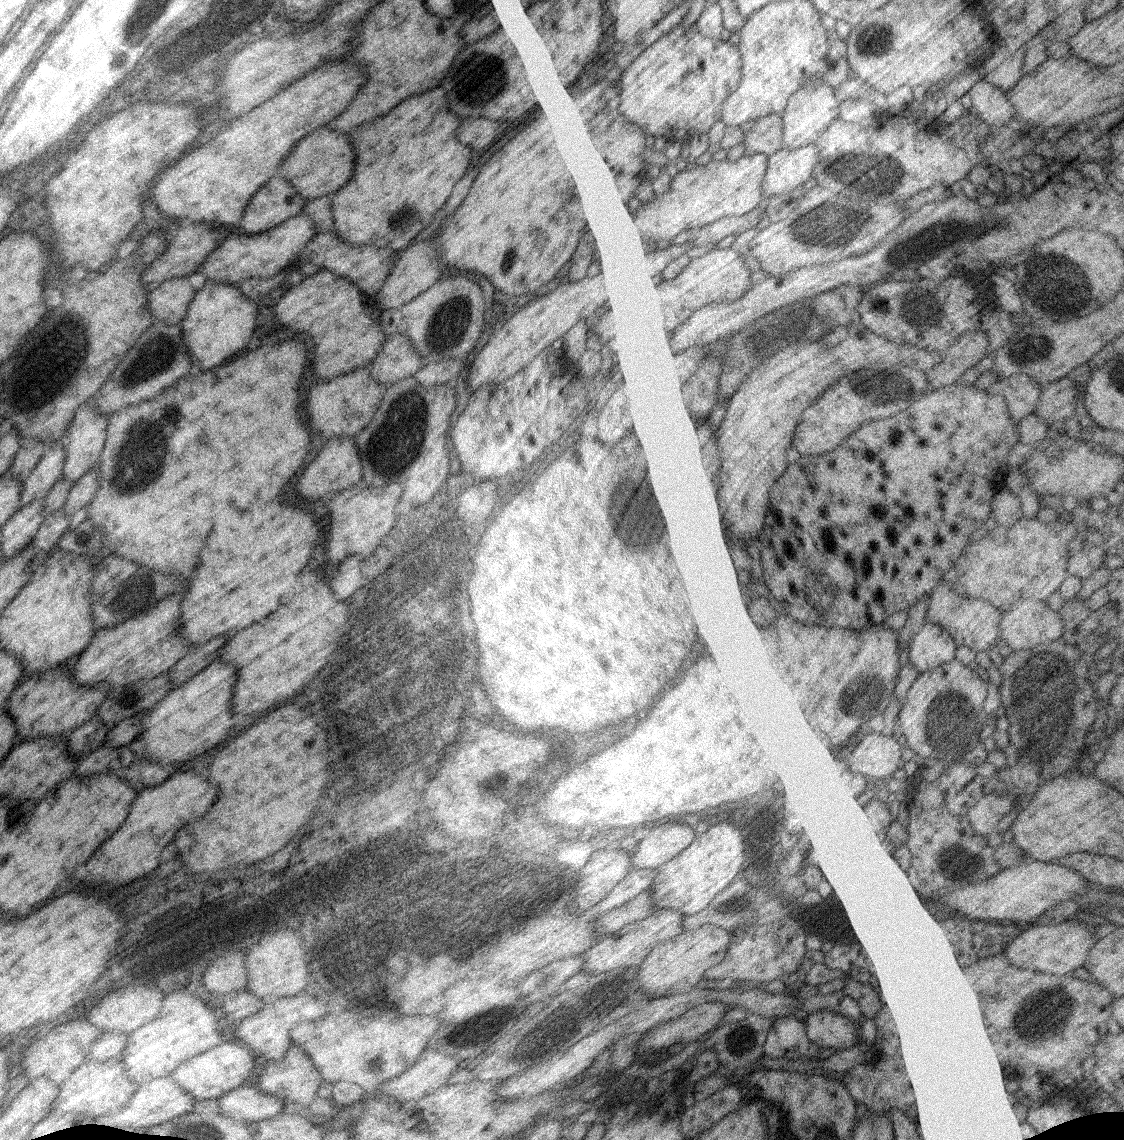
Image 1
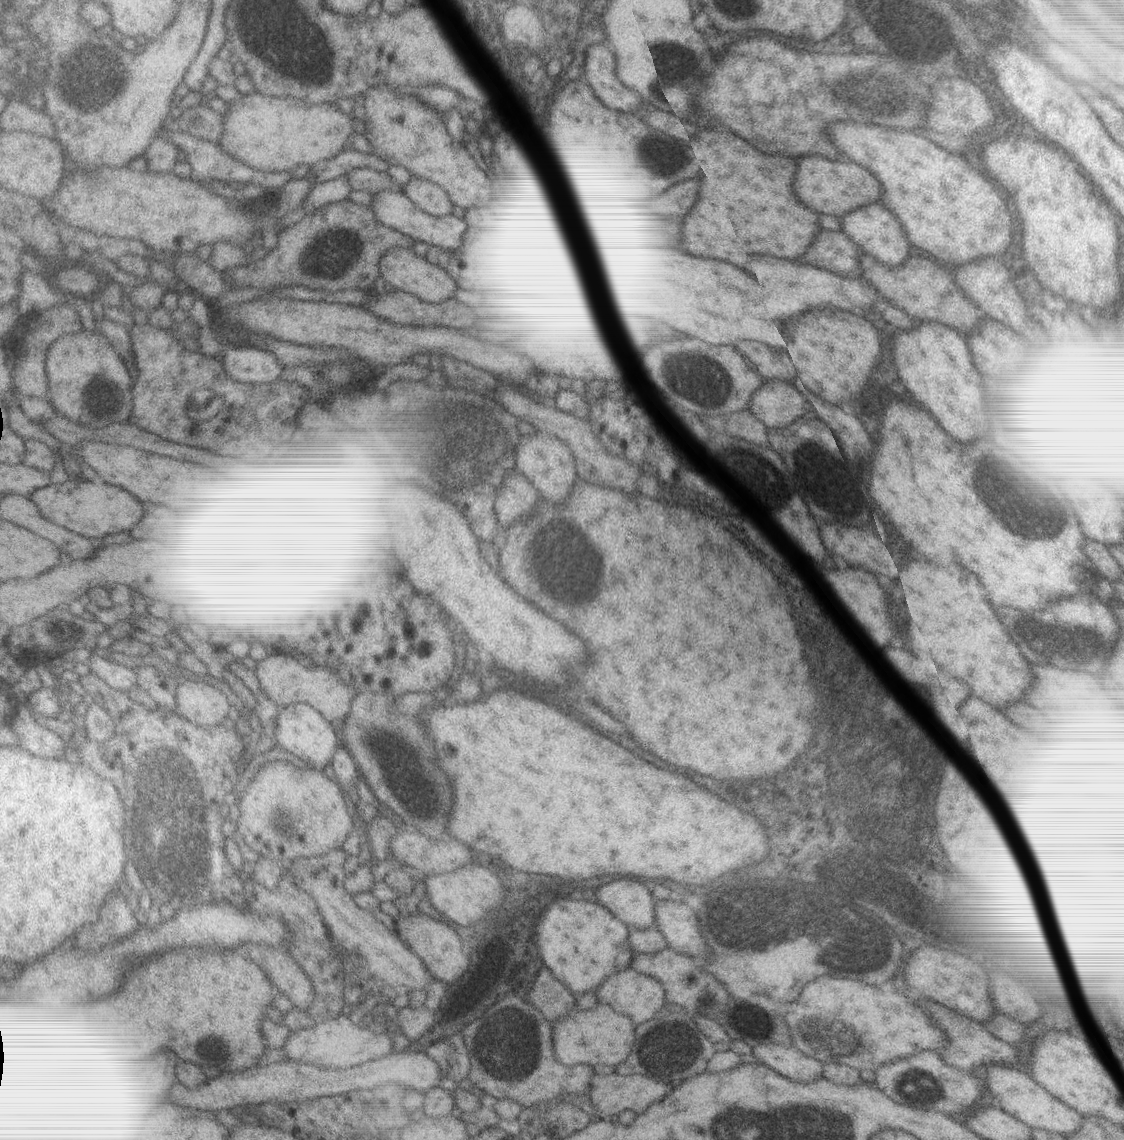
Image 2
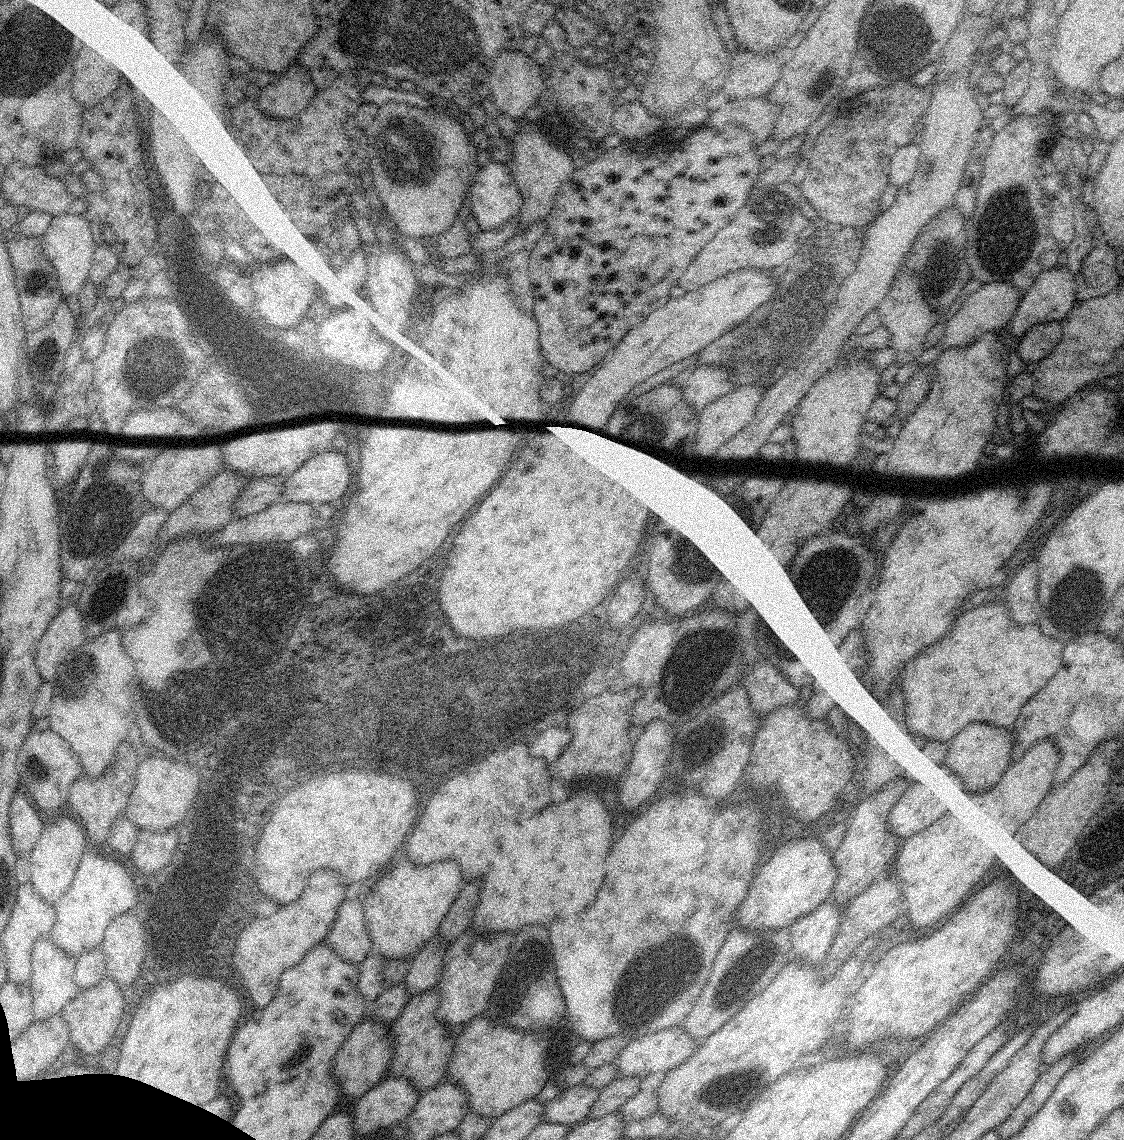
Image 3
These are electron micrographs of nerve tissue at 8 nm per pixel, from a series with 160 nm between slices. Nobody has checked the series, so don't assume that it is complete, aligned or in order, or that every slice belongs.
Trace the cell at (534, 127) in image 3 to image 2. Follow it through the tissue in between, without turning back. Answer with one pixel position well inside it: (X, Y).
(283, 679)

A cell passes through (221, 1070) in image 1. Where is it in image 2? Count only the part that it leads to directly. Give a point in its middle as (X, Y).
(1015, 1092)

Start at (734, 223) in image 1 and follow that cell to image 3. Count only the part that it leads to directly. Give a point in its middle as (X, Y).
(913, 392)

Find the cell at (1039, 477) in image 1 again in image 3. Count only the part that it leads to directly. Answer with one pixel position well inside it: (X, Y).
(688, 63)

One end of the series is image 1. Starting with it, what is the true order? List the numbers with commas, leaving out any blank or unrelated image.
1, 3, 2

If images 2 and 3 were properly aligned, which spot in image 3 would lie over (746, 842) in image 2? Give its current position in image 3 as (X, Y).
(344, 601)

